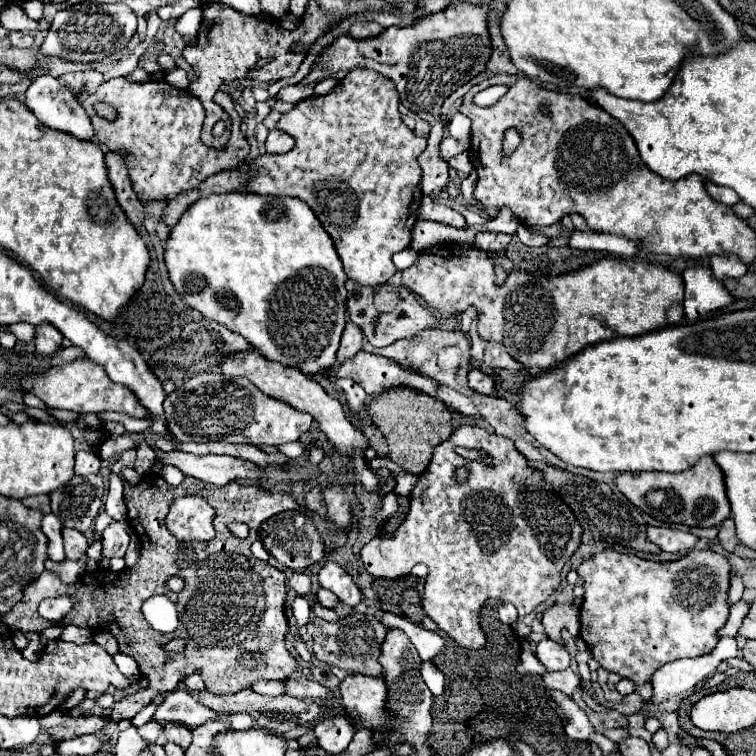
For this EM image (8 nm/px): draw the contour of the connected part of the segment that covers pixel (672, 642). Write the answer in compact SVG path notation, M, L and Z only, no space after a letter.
M604 549L586 559L578 567L584 585L584 599L580 605L580 637L588 645L592 657L608 671L632 679L636 685L650 681L652 673L674 659L698 657L710 653L718 639L716 631L728 619L726 593L730 587L730 565L714 551L690 551L686 557L672 563L646 561L636 555L616 553Z

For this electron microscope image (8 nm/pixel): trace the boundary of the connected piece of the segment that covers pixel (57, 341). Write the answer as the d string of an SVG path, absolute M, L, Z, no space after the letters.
M44 323L44 325L40 325L40 327L36 329L36 351L38 351L40 355L52 357L52 355L60 349L62 339L64 339L62 333L60 333L54 325Z

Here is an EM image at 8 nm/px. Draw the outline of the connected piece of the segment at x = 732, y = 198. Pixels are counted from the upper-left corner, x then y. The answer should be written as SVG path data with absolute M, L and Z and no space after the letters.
M710 181L706 183L706 191L710 193L710 197L712 197L714 201L718 201L718 203L722 203L722 205L734 205L734 203L738 203L738 201L740 201L740 199L738 199L738 195L736 195L736 193L732 193L732 189L712 185Z

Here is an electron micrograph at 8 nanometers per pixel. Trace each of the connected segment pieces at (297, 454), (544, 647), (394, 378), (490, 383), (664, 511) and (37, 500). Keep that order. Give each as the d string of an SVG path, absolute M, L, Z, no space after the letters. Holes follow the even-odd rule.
M300 441L288 443L288 445L280 445L278 449L280 449L280 453L284 453L288 459L300 459L302 455L308 455L308 447L306 447L306 445L300 445Z
M542 639L536 645L536 657L538 661L548 669L548 671L564 671L570 665L570 655L568 651L554 643L552 639Z
M360 351L356 357L352 357L350 361L344 361L342 365L338 365L338 367L332 367L330 371L334 371L338 377L348 377L348 379L354 379L368 395L380 395L380 393L386 393L386 389L398 389L398 387L410 387L410 389L416 389L416 391L422 391L422 393L426 393L426 395L432 395L432 399L438 399L438 401L442 401L440 397L438 397L438 385L432 381L432 379L428 379L428 377L422 377L420 373L414 373L414 371L410 371L410 369L406 369L404 365L398 365L398 363L394 363L392 359L386 359L386 357L380 357L380 355L374 355L374 353L366 353L366 351Z
M480 369L468 371L468 385L482 395L494 395L496 393L496 381Z
M706 455L702 457L694 467L682 471L682 473L620 473L616 475L616 487L644 513L666 521L666 523L684 523L684 525L696 525L696 527L718 527L724 519L730 517L730 501L726 497L726 485L724 485L724 473L716 465L716 461ZM652 491L664 491L666 499L658 505L650 505L648 495Z
M38 495L38 497L26 497L26 499L22 499L22 503L24 503L26 507L40 509L42 513L50 513L50 497L46 497L46 495Z

